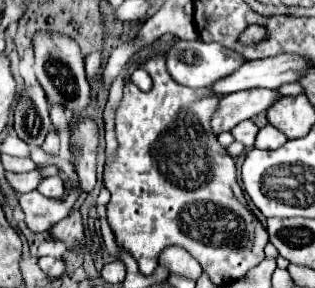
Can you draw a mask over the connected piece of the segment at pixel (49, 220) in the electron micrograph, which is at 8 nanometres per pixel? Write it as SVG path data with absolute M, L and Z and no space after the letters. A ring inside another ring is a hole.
M72 187L67 199L52 199L44 197L38 191L30 191L24 197L20 197L20 207L26 215L24 223L34 233L44 233L50 227L54 227L58 221L70 215L73 205L79 197L80 190Z

